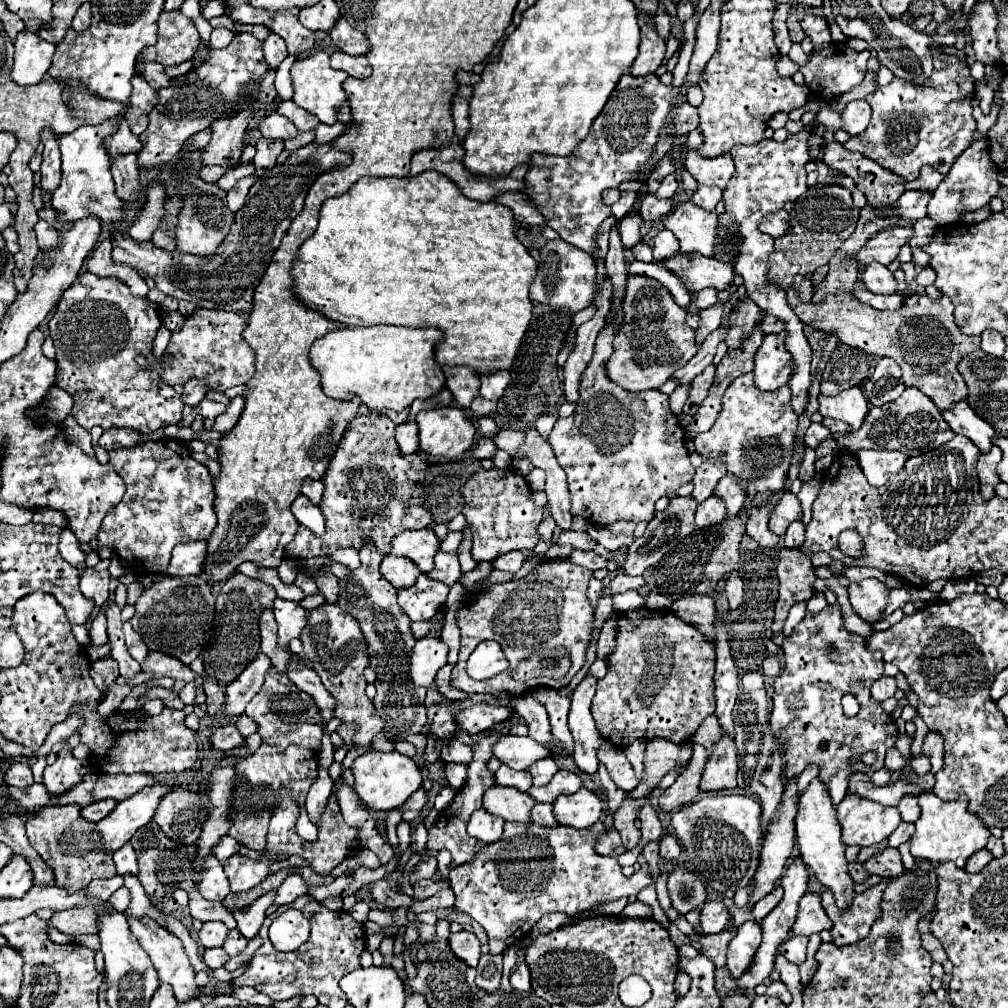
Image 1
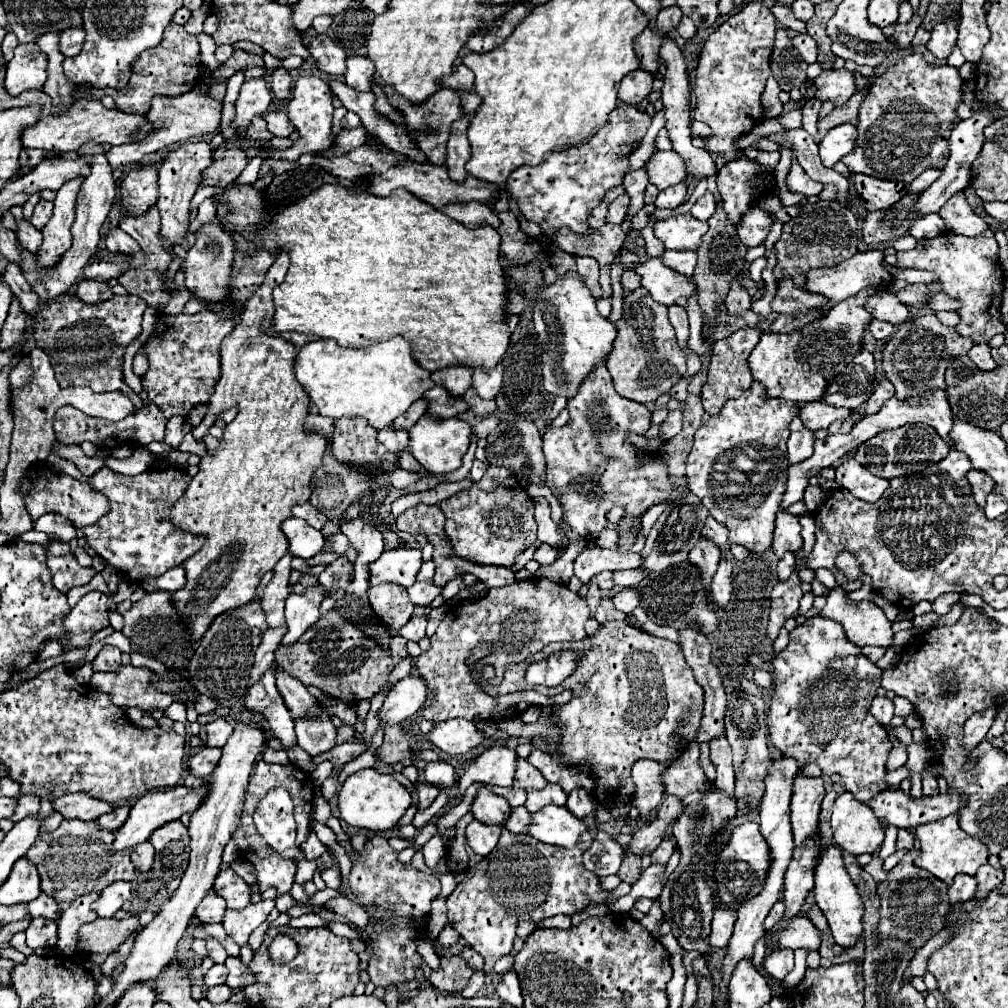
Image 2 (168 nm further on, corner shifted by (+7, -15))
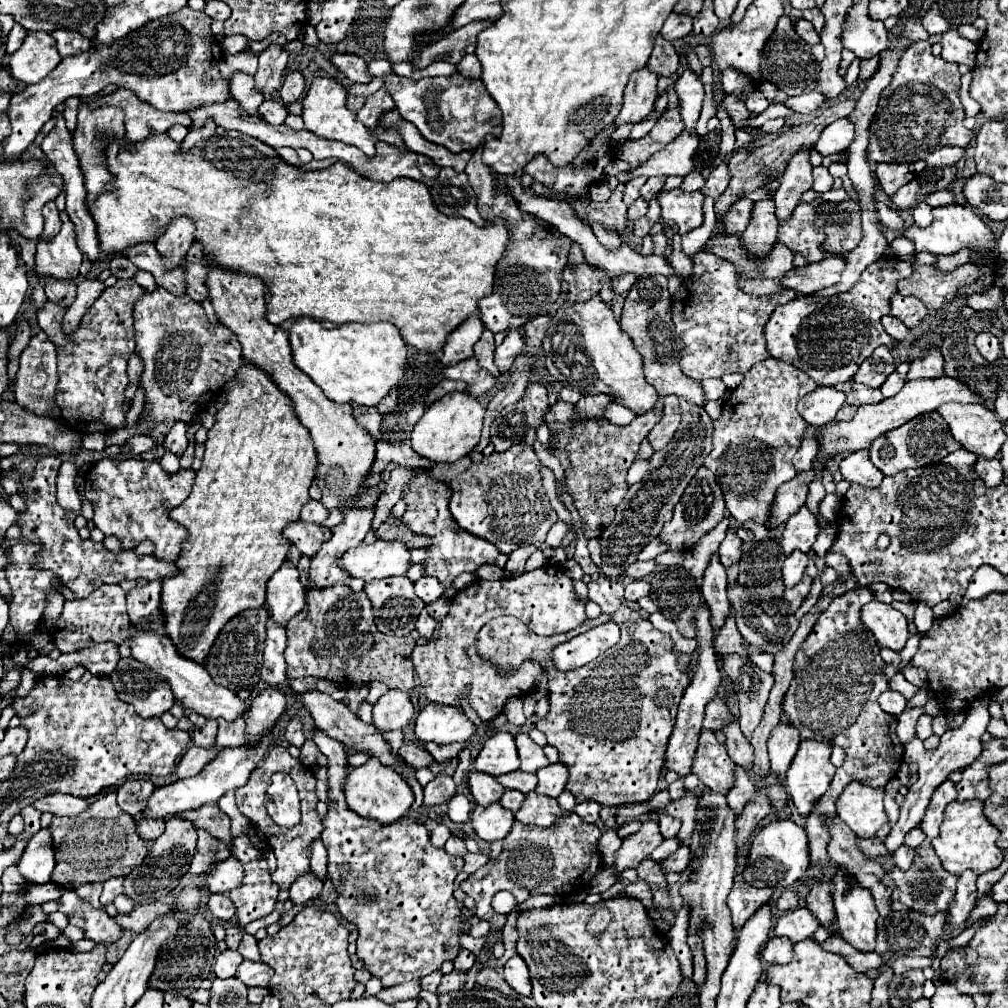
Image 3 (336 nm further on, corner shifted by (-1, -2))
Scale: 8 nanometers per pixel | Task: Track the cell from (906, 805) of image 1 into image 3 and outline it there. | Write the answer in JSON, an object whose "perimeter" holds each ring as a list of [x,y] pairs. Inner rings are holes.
{"perimeter":[[[919,827],[911,829],[911,831],[905,835],[905,845],[907,845],[907,847],[919,847],[923,841],[925,841],[925,835],[923,835],[923,831],[921,831]]]}

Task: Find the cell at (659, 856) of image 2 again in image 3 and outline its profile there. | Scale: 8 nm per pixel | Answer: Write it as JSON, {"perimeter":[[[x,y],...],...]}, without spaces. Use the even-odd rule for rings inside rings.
{"perimeter":[[[661,815],[661,817],[659,817],[659,827],[661,827],[663,839],[673,839],[673,837],[677,837],[677,831],[679,831],[681,823],[679,823],[679,819],[675,819],[675,817]]]}

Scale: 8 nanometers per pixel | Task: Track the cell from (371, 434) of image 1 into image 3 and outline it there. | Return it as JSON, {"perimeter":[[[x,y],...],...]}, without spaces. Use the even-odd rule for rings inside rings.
{"perimeter":[[[351,403],[353,407],[353,417],[355,421],[377,441],[377,439],[383,439],[383,433],[381,433],[381,413],[375,409],[375,407],[365,407],[365,405],[357,405],[357,403]]]}

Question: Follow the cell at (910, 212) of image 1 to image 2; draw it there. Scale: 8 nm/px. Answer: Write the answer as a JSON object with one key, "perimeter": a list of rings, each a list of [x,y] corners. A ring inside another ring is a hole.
{"perimeter":[[[983,108],[983,110],[977,110],[971,118],[961,120],[961,122],[953,128],[951,138],[949,138],[951,156],[949,156],[949,160],[947,160],[947,164],[945,164],[941,176],[935,180],[935,184],[929,186],[929,188],[923,192],[923,196],[921,196],[919,204],[917,204],[917,206],[919,206],[919,208],[917,208],[919,214],[937,212],[955,192],[961,192],[961,190],[965,190],[965,188],[969,186],[969,180],[971,180],[971,164],[973,164],[973,160],[979,156],[981,146],[983,146],[983,142],[985,142],[983,128],[985,128],[987,124],[991,124],[991,122],[993,122],[993,116],[989,114],[989,110]]]}

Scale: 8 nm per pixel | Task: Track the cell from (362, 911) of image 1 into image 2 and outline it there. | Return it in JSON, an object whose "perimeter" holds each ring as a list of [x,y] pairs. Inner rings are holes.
{"perimeter":[[[315,913],[303,914],[298,918],[292,918],[288,926],[292,928],[312,928],[312,927],[321,927],[325,925],[325,921]]]}

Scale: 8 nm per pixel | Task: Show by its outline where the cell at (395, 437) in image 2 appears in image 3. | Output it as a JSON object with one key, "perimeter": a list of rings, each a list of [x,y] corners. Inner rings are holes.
{"perimeter":[[[393,391],[387,399],[383,399],[383,403],[379,403],[379,405],[377,405],[377,409],[379,409],[379,413],[381,413],[381,415],[393,413],[397,407],[399,407],[399,395],[397,395],[397,391]]]}

